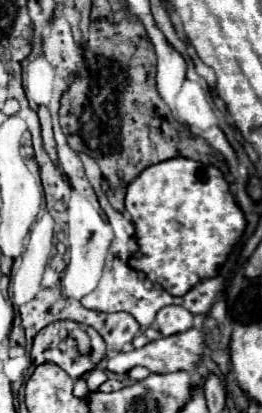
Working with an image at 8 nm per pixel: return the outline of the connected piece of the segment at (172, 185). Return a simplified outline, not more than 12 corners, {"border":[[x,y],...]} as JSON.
{"border":[[182,156],[126,192],[130,266],[172,296],[246,230],[224,174]]}

